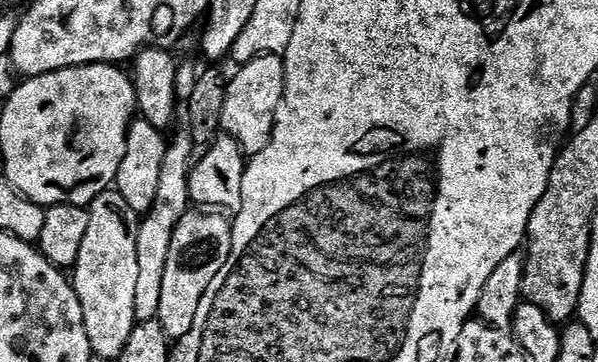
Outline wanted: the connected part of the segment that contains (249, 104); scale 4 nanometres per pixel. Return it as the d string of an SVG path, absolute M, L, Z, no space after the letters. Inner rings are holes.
M277 54L261 55L250 63L241 64L237 68L234 79L227 82L227 96L224 97L224 109L221 130L231 135L247 156L260 153L264 145L268 145L270 134L274 128L276 109L284 97L284 65Z

